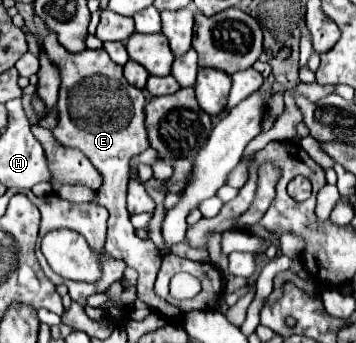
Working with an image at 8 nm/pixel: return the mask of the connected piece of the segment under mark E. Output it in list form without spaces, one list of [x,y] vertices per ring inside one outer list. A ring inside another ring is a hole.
[[[52,32],[44,38],[44,52],[48,54],[50,62],[60,70],[60,98],[58,98],[58,112],[60,122],[52,130],[56,140],[62,146],[72,146],[84,152],[84,156],[98,168],[104,176],[104,184],[98,190],[98,204],[108,208],[108,238],[104,246],[104,254],[116,260],[126,262],[130,268],[138,272],[138,300],[148,304],[154,312],[162,314],[170,322],[182,320],[182,310],[178,306],[168,304],[166,300],[158,298],[154,292],[154,276],[158,274],[162,256],[160,250],[154,246],[152,240],[140,240],[134,234],[134,226],[130,224],[128,210],[126,210],[126,184],[130,178],[130,160],[132,156],[142,154],[148,144],[148,132],[144,128],[144,94],[126,82],[122,74],[122,66],[114,64],[110,56],[100,50],[84,50],[78,54],[66,52],[62,44],[58,44]]]

